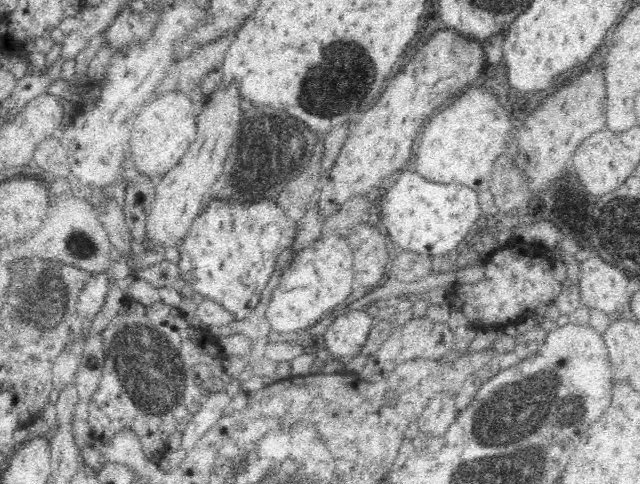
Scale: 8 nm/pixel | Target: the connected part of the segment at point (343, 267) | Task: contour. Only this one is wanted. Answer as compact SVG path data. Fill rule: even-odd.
M324 238L314 242L310 248L302 250L288 270L282 272L280 284L272 294L272 302L268 304L266 318L270 328L276 332L294 332L306 326L314 326L324 314L330 317L335 312L328 312L346 300L352 292L352 252L342 238Z

